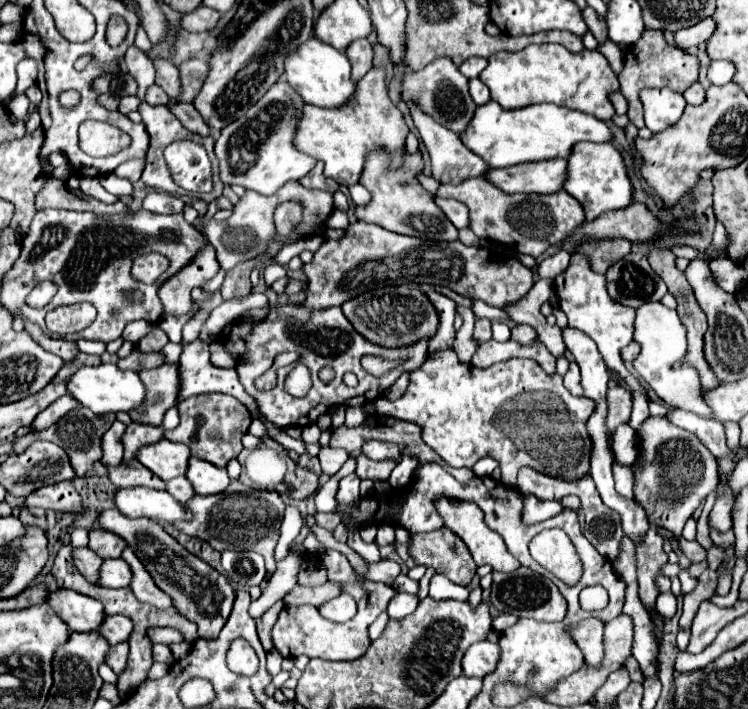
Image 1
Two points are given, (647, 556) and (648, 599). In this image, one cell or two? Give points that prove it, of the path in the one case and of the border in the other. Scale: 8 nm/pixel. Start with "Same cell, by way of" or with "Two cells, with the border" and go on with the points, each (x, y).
Same cell, by way of (647, 576)

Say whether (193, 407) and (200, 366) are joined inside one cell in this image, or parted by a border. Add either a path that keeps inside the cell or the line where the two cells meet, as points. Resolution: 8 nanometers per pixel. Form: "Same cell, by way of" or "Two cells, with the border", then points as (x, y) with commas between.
Two cells, with the border (177, 404), (198, 394), (222, 393), (239, 400), (252, 415)

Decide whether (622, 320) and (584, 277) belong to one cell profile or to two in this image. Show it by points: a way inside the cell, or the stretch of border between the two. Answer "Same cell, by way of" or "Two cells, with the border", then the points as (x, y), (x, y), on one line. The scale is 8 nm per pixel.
Same cell, by way of (616, 319), (603, 302)

